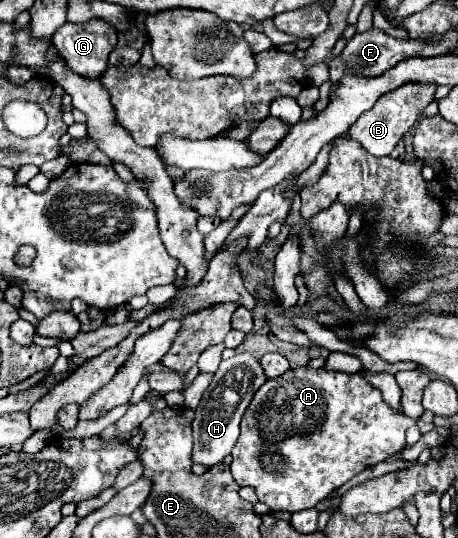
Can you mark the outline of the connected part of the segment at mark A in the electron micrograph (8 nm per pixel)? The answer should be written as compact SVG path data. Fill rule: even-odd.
M309 366L303 368L293 368L289 372L285 372L283 376L277 376L275 380L269 378L259 392L255 392L249 408L245 410L243 422L241 422L241 436L235 444L235 452L237 452L237 474L233 474L235 482L239 486L253 486L257 492L259 502L267 504L271 508L271 512L299 512L305 508L315 508L317 502L321 502L323 498L327 498L327 494L331 494L333 490L341 488L345 482L349 482L353 476L357 476L359 472L363 472L369 466L375 466L379 462L383 462L387 456L399 452L405 448L405 430L415 424L413 418L407 418L401 412L395 412L381 396L381 392L377 388L373 388L361 374L345 374L345 372L329 372L329 370L315 370Z

